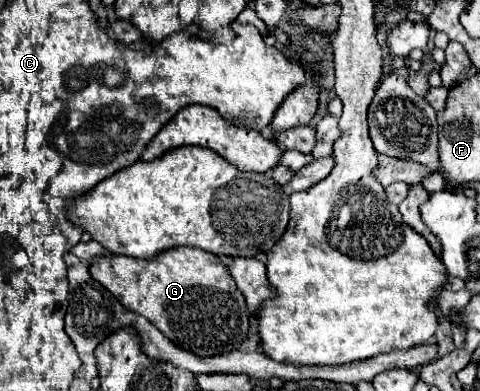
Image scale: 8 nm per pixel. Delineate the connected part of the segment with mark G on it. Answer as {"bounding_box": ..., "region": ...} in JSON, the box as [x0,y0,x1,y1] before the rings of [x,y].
{"bounding_box":[90,248,250,356],"region":[[[168,248],[152,260],[104,254],[90,264],[90,276],[128,310],[148,318],[182,350],[198,356],[214,356],[238,348],[248,338],[250,314],[244,296],[226,266],[210,252],[198,248]]]}

